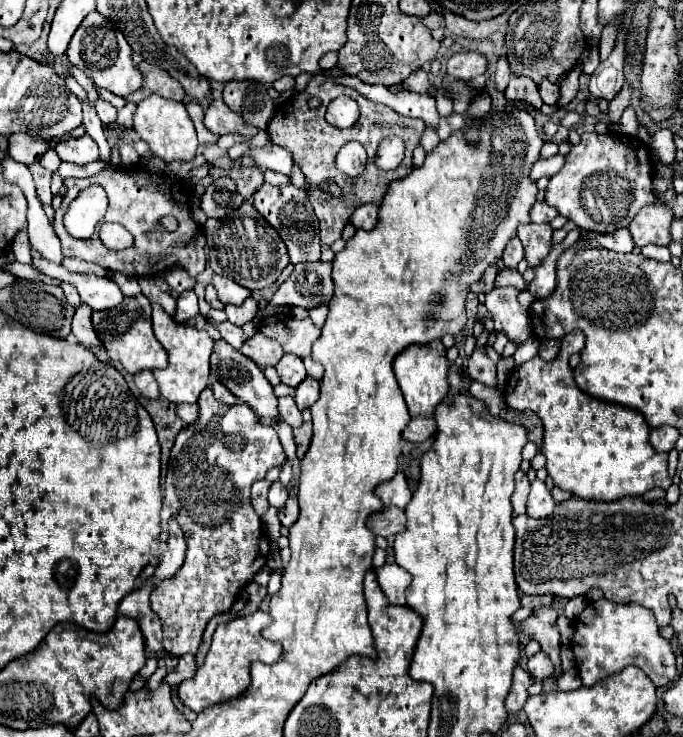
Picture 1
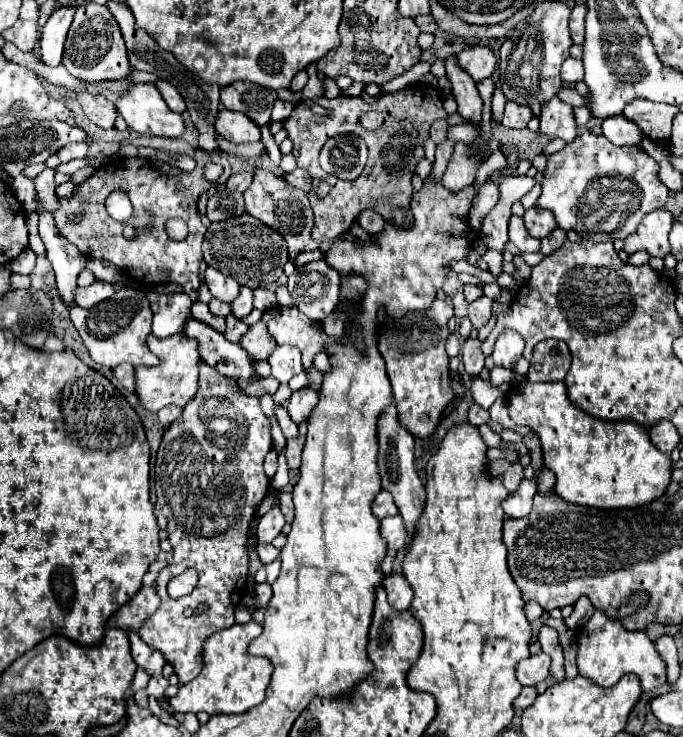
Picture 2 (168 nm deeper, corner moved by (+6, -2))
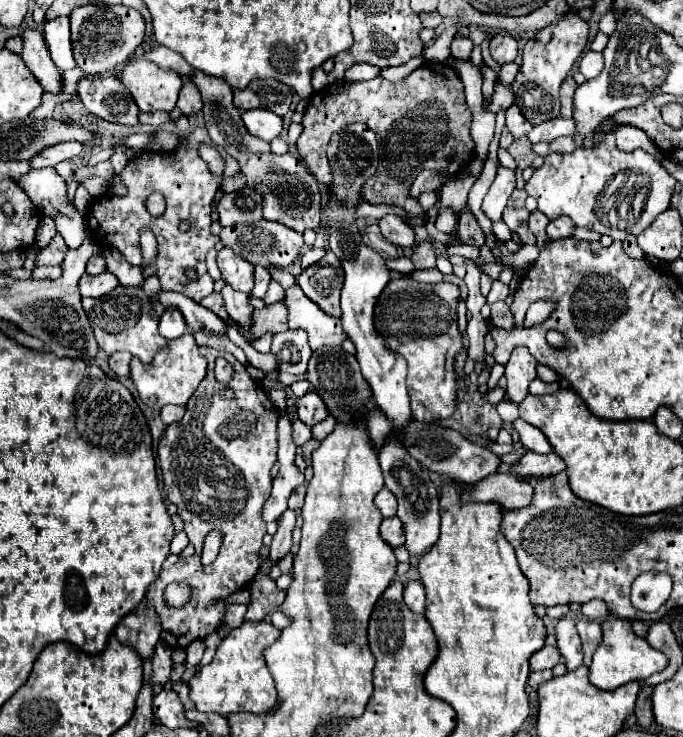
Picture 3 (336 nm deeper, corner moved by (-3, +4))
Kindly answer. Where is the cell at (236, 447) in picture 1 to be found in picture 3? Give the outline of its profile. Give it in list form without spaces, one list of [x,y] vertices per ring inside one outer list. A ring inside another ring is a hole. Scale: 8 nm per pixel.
[[[201,348],[201,354],[207,358],[209,368],[207,368],[207,376],[203,378],[203,382],[199,384],[199,388],[195,390],[195,394],[189,398],[187,402],[187,410],[185,416],[167,426],[165,434],[161,436],[159,448],[157,448],[157,456],[159,456],[159,466],[163,472],[163,488],[165,488],[165,496],[169,498],[169,502],[173,502],[177,506],[177,514],[181,516],[183,524],[185,524],[185,534],[189,538],[189,542],[195,546],[195,554],[179,560],[177,564],[169,564],[161,570],[159,578],[149,586],[147,592],[147,602],[151,606],[155,606],[155,610],[161,616],[161,640],[167,642],[167,646],[171,648],[187,648],[191,642],[195,640],[205,640],[209,634],[217,632],[223,626],[223,618],[225,618],[225,610],[227,604],[225,600],[235,594],[241,588],[247,588],[259,566],[261,566],[261,546],[263,546],[263,536],[267,534],[265,530],[265,522],[261,520],[261,508],[265,504],[265,500],[271,494],[271,466],[277,460],[277,420],[279,414],[273,408],[273,404],[267,400],[265,390],[259,382],[255,382],[243,364],[239,364],[233,354],[221,354],[219,350],[213,348]],[[219,356],[225,356],[225,360],[233,366],[235,374],[229,382],[219,382],[215,378],[215,360]],[[219,530],[221,532],[221,548],[219,548],[219,556],[213,564],[203,566],[201,564],[201,550],[203,550],[203,540],[209,532]],[[171,582],[187,582],[191,586],[191,598],[187,604],[183,606],[169,606],[165,600],[165,588]]]

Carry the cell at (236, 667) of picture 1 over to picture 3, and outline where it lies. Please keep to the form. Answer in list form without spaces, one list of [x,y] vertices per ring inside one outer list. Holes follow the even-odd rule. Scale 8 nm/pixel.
[[[269,620],[259,622],[243,622],[239,628],[229,630],[223,642],[217,648],[211,664],[203,666],[197,676],[189,680],[189,698],[193,700],[199,712],[267,712],[277,702],[277,690],[273,676],[265,664],[263,648],[267,648],[281,632],[271,626]]]

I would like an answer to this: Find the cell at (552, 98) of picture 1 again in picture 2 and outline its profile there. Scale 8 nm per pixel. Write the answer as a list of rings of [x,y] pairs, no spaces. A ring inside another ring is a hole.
[[[558,96],[546,102],[542,116],[540,116],[540,136],[562,138],[566,144],[576,136],[576,122],[572,116],[572,106],[564,104]]]

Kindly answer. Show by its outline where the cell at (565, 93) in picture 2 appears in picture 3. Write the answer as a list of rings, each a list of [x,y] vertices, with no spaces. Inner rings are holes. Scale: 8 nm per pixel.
[[[567,76],[561,84],[561,116],[571,118],[573,116],[573,94],[577,90],[577,82]]]

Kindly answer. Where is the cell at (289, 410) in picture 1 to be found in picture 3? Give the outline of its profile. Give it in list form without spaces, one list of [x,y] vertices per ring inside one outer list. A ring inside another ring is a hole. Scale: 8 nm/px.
[[[295,420],[295,422],[293,422],[293,442],[295,442],[297,446],[301,446],[301,444],[305,444],[309,438],[311,438],[311,428],[309,428],[307,424]]]

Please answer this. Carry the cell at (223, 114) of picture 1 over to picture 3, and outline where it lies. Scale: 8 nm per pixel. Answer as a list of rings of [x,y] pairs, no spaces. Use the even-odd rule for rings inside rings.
[[[263,108],[245,110],[241,114],[241,120],[251,136],[257,136],[265,142],[271,142],[273,138],[277,138],[283,130],[283,120],[279,116],[275,116],[273,112],[263,110]]]

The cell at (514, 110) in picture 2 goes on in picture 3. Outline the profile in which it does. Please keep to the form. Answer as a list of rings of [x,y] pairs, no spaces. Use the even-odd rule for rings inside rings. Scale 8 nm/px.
[[[513,104],[513,106],[507,110],[507,128],[509,128],[509,132],[511,132],[515,138],[521,138],[521,136],[525,136],[533,126],[531,126],[531,122],[525,120],[525,116],[521,114],[521,110]]]

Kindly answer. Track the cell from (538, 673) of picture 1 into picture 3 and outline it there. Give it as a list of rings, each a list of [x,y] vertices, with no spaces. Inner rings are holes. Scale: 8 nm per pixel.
[[[543,646],[541,650],[537,650],[533,656],[531,656],[531,670],[537,672],[537,670],[551,670],[553,666],[557,666],[561,660],[561,654],[555,646]]]

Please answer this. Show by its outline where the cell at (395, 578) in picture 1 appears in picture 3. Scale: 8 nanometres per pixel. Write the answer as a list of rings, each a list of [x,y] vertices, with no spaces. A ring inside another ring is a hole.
[[[419,580],[405,584],[403,598],[405,598],[405,604],[413,612],[417,612],[417,614],[423,614],[425,612],[425,590],[423,590],[423,584]]]

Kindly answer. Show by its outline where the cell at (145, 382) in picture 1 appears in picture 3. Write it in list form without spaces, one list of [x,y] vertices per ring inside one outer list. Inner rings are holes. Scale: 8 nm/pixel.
[[[117,352],[117,354],[109,356],[109,366],[111,366],[111,370],[113,370],[117,376],[129,376],[129,372],[131,372],[131,368],[129,368],[131,358],[133,358],[133,356],[127,354],[127,352]]]

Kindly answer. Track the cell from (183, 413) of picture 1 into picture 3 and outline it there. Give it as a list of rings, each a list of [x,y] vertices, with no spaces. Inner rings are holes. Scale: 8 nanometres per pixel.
[[[165,406],[161,410],[161,420],[165,424],[173,424],[173,422],[179,422],[185,414],[185,406]]]

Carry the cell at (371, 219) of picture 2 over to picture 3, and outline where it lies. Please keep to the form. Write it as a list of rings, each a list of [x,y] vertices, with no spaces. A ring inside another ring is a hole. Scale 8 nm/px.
[[[383,216],[379,220],[379,230],[397,246],[411,246],[415,242],[415,232],[399,216]]]

